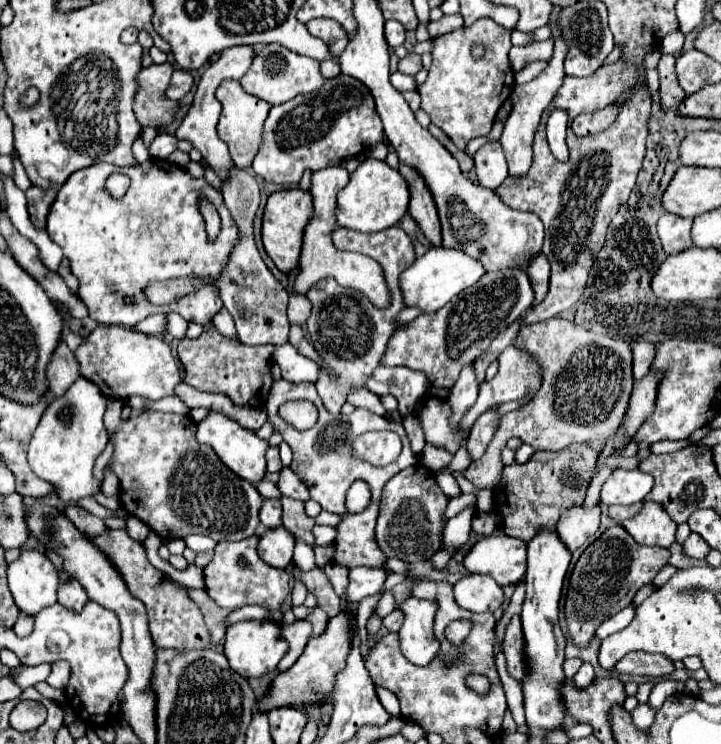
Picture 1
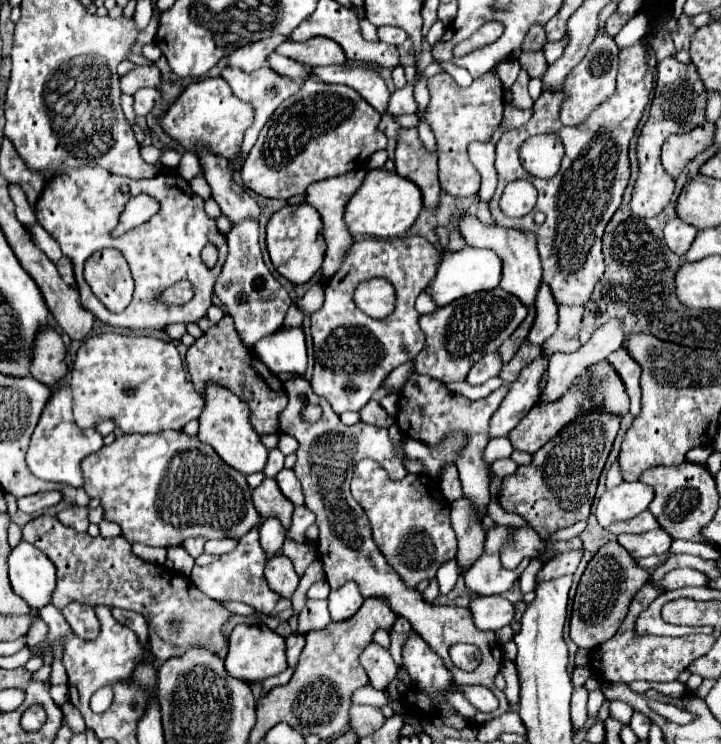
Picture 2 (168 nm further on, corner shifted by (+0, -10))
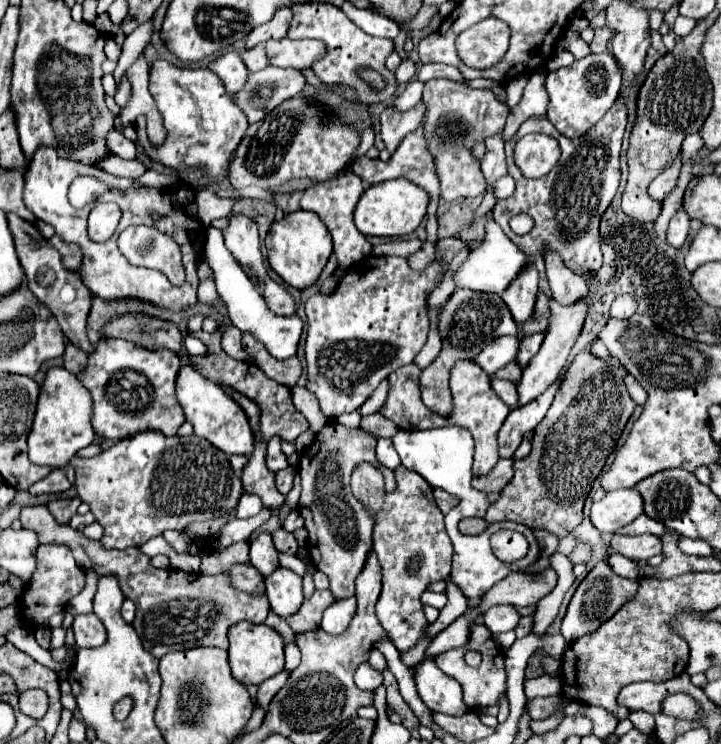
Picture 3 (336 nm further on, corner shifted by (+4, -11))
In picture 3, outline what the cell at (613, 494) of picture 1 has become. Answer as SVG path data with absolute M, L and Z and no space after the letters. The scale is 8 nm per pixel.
M622 488L608 492L602 500L592 504L590 520L604 532L616 532L618 528L630 524L644 512L642 496L636 488Z

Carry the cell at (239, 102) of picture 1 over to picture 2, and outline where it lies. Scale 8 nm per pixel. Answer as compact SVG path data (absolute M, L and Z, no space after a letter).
M206 77L200 81L190 83L182 95L168 107L166 113L160 115L160 127L162 131L178 141L186 151L198 153L202 147L208 147L210 153L232 157L244 139L244 131L252 125L254 113L252 107L244 101L240 101L228 87L228 83L222 77Z

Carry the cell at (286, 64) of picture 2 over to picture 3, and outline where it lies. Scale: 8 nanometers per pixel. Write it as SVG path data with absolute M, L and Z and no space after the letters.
M258 44L258 48L252 48L250 52L242 50L240 54L242 54L242 60L246 62L246 66L248 66L250 72L264 70L264 68L270 64L270 62L268 62L268 56L266 56L266 52L264 52L264 44Z

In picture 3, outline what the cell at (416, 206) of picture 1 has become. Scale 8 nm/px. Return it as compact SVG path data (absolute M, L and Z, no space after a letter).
M422 102L416 104L410 112L394 112L394 108L386 108L380 114L380 124L382 124L382 140L386 144L386 150L390 154L394 154L394 150L398 148L398 144L404 140L406 134L410 134L412 130L416 130L424 118L422 108L426 108Z

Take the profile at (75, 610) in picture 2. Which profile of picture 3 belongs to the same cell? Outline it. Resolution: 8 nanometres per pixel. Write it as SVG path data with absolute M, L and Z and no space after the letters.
M80 614L74 618L72 624L74 636L76 636L76 646L86 646L86 648L94 648L94 646L102 646L106 642L106 630L104 624L98 620L98 616L94 614Z

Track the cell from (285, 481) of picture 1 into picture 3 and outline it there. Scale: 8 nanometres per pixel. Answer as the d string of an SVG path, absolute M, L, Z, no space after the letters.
M290 466L282 472L276 472L276 486L284 496L292 490L292 482L294 482L294 470Z

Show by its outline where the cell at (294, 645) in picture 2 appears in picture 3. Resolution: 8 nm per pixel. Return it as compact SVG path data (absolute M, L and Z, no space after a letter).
M282 670L282 672L276 674L274 678L268 678L268 680L264 680L264 682L258 686L258 704L260 704L262 708L266 708L266 706L270 704L270 700L274 698L274 694L286 684L288 676L290 676L290 672L288 672L288 670Z

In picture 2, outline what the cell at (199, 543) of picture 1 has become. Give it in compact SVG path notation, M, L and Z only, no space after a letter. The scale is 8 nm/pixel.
M216 539L216 541L206 541L204 553L222 555L222 553L230 553L236 545L238 545L238 539Z

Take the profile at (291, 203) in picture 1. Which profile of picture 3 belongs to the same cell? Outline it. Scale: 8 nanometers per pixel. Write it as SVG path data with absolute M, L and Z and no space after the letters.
M296 210L292 214L286 214L282 220L274 222L266 236L266 250L272 270L288 286L294 286L298 290L310 286L320 276L332 254L328 228L322 224L322 220L318 220L318 214L308 210Z

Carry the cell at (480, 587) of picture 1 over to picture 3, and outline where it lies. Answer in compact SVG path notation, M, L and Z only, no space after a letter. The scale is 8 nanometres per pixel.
M492 606L484 612L484 626L492 634L514 630L520 620L520 612L514 606Z

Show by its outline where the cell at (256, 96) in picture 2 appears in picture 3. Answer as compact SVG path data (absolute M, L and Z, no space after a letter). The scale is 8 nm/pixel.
M238 52L222 54L214 62L210 62L210 70L220 76L230 96L236 96L244 88L244 84L248 82L248 74L250 74Z

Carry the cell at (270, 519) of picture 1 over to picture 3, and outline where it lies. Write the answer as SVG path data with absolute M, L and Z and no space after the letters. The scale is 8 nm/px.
M262 532L250 540L250 562L262 576L270 576L270 572L278 568L278 552L270 532Z

